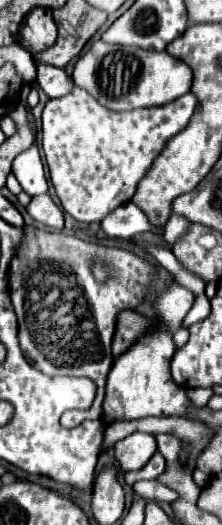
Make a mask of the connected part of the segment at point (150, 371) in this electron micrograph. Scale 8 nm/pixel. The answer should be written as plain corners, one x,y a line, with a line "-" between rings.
176,279
168,281
166,287
156,295
152,309
152,325
144,331
142,337
134,341
134,345
114,359
106,381
106,397
104,397
104,421
134,421
140,417
160,417
160,415
184,415
188,413
188,397
186,391
174,385
170,377
170,361
176,351
174,333
182,327
186,313
194,303
194,293
180,285

